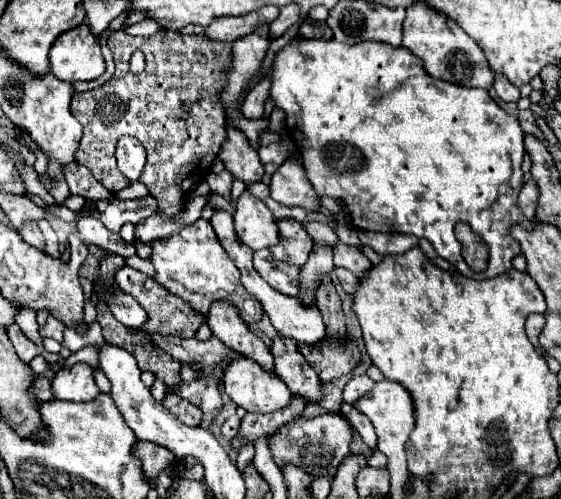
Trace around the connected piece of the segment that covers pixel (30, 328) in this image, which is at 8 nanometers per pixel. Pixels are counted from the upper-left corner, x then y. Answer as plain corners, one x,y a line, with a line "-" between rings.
20,311
16,315
16,323
20,325
22,333
32,341
36,343
38,347
42,347
42,337
38,333
38,321
36,321
36,311

